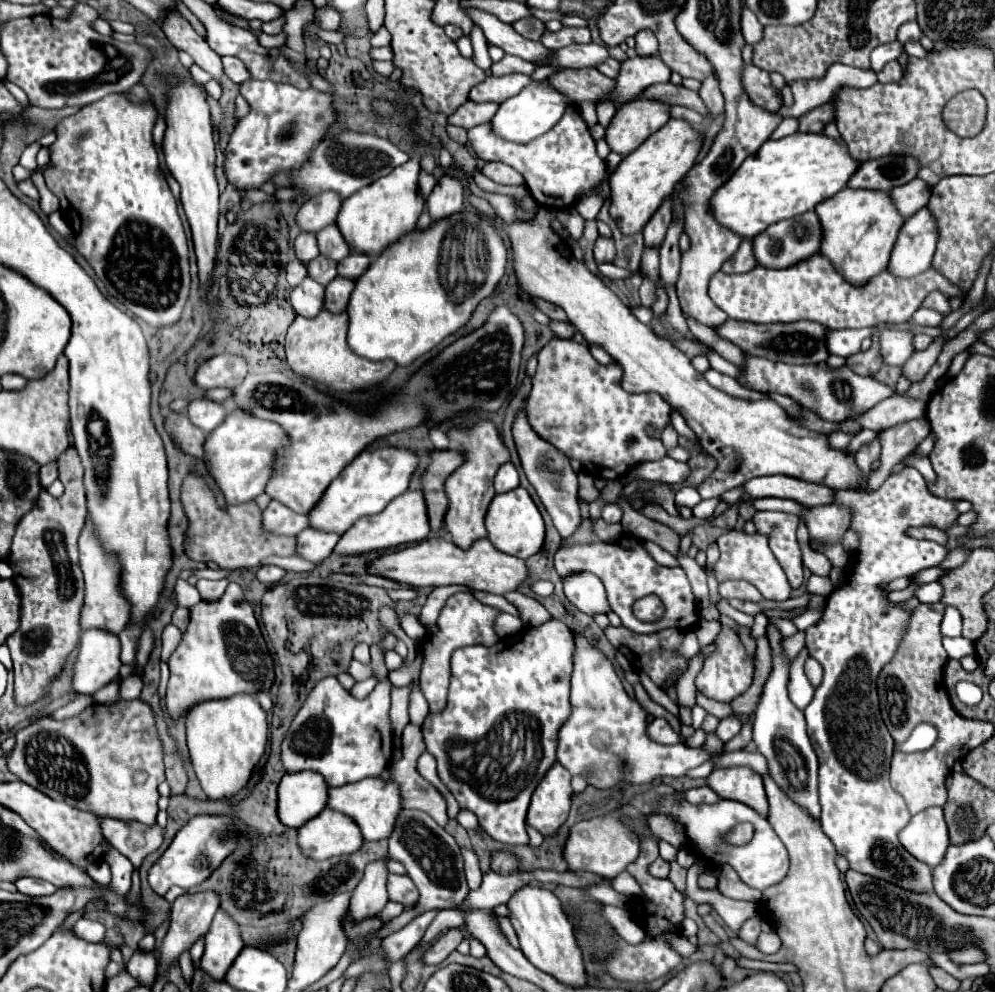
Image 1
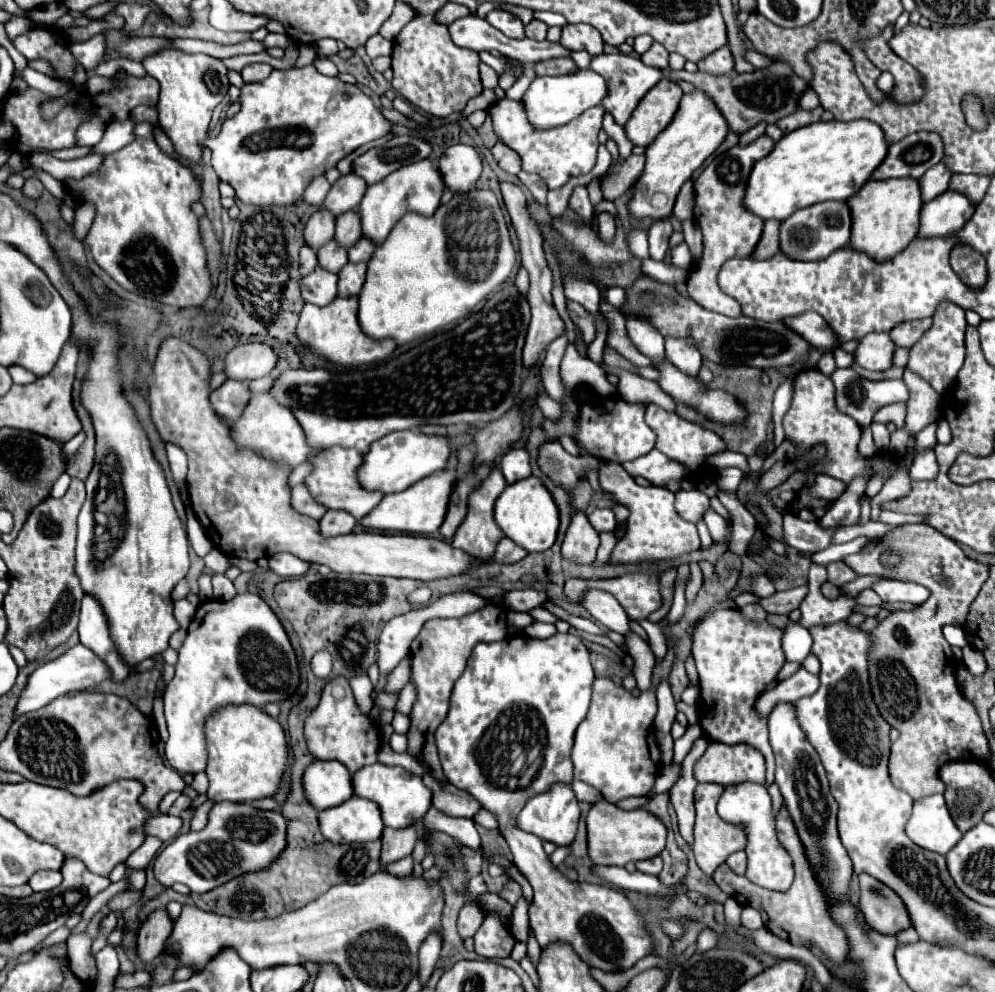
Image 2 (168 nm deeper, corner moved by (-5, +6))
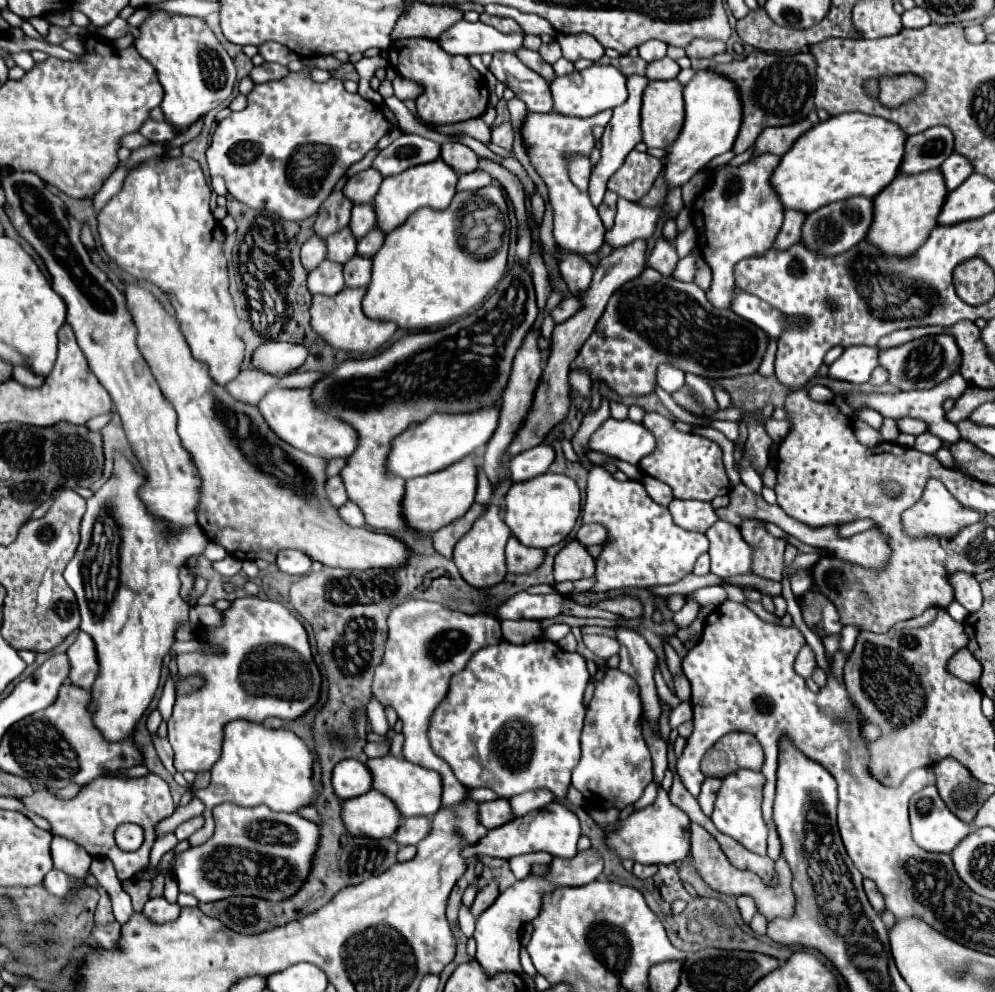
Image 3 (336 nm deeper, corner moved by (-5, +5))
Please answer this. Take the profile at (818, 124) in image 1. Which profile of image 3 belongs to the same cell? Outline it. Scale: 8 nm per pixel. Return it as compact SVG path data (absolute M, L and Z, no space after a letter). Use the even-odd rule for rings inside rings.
M803 120L803 122L797 122L797 124L791 124L791 126L781 126L781 128L769 128L769 130L763 130L763 134L757 138L755 142L755 152L753 156L759 156L759 154L765 154L765 152L771 152L771 154L777 154L777 156L783 156L791 144L801 136L805 134L813 124L809 120Z

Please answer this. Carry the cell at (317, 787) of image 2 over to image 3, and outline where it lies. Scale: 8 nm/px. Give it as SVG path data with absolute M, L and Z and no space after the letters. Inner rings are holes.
M343 760L333 770L333 788L341 800L361 796L371 790L373 774L359 760Z

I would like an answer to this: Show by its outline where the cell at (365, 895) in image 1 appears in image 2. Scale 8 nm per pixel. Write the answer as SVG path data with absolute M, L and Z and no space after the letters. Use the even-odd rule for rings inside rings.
M385 827L381 835L381 869L387 869L389 863L395 863L407 855L411 855L413 847L417 841L415 827L405 827L405 829L391 829Z

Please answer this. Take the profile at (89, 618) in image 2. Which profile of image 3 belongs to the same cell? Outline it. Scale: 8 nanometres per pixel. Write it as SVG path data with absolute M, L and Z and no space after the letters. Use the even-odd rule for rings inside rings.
M79 632L77 640L67 650L67 658L69 658L69 682L85 690L91 688L97 674L95 648L91 644L91 638Z

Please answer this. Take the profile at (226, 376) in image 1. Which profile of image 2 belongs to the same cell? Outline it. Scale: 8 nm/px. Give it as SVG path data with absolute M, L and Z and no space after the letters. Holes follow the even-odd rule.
M263 343L233 347L225 359L225 375L235 381L265 377L277 363L277 353Z

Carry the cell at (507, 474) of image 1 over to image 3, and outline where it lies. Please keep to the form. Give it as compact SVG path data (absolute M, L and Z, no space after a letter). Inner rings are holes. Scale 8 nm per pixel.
M539 444L531 450L525 450L511 458L509 470L513 482L523 482L529 478L535 478L539 474L545 474L551 462L555 460L555 450L551 444Z

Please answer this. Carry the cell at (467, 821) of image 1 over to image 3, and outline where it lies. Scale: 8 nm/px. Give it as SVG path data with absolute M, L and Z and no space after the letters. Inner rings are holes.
M541 788L541 790L529 790L529 792L523 792L523 794L513 796L511 798L511 806L513 806L513 810L515 810L517 816L525 816L531 810L547 808L553 800L555 800L553 792Z

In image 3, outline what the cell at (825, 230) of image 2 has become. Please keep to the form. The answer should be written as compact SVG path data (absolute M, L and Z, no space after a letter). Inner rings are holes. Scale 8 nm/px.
M855 196L855 198L847 198L843 202L831 202L807 216L807 222L803 224L803 242L807 246L811 246L811 250L819 250L827 256L835 256L835 254L841 254L841 252L849 250L851 246L859 244L861 240L865 240L871 224L873 224L873 198ZM837 216L839 216L839 220L837 220ZM821 226L823 226L823 234L821 234Z

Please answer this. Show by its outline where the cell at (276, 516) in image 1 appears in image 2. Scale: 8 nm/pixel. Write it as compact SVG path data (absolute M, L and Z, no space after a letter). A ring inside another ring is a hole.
M297 485L297 487L291 489L291 507L299 515L305 515L305 517L311 517L311 519L319 519L327 511L323 505L313 501L313 497L307 493L305 485Z

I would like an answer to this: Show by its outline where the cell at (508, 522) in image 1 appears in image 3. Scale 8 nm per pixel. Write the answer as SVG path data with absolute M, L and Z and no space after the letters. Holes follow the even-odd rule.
M543 474L527 482L513 484L505 496L505 524L513 536L533 548L549 548L569 536L581 514L581 494L573 478L563 474Z

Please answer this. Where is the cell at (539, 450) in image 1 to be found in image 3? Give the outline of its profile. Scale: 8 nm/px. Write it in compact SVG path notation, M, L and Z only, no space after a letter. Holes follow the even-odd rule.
M571 542L555 556L555 582L575 582L591 578L595 572L595 558L579 542Z

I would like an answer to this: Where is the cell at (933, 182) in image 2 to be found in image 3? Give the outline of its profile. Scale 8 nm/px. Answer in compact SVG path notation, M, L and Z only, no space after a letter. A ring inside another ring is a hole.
M953 152L943 164L941 164L941 172L945 176L947 188L955 190L959 184L963 184L963 180L967 180L973 174L973 164L971 160L963 158L961 154Z

